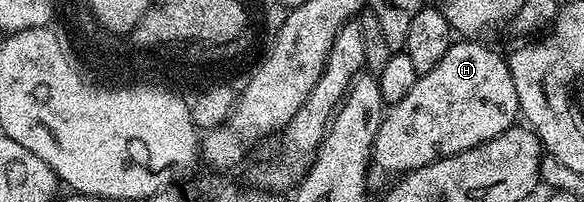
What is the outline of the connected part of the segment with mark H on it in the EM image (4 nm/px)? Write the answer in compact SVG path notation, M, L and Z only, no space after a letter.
M483 41L452 42L445 57L441 57L433 69L422 72L413 89L409 89L399 103L390 104L381 121L381 129L377 129L374 166L398 173L416 171L436 163L438 159L465 153L465 149L473 149L505 133L505 129L516 126L520 115L517 85L513 85L513 73L509 73L506 58L502 54L499 56L493 48L486 47Z

